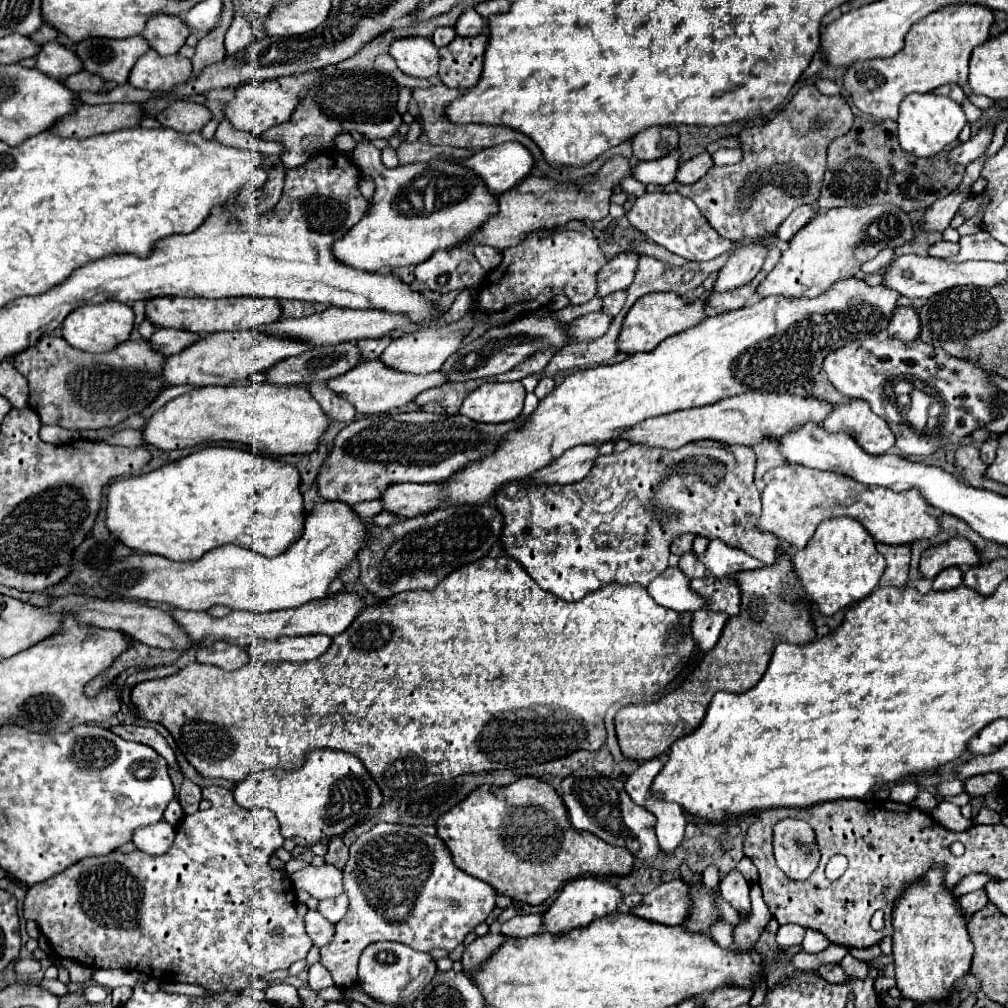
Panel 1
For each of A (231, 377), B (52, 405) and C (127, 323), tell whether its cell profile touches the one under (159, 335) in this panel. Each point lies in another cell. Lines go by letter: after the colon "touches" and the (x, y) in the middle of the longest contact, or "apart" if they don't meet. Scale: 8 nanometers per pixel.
A: touches (184, 348)
B: touches (154, 350)
C: apart

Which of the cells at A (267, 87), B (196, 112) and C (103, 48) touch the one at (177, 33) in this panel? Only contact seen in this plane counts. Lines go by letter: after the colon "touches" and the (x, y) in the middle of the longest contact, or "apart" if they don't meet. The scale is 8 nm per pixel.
A: apart
B: apart
C: touches (146, 41)

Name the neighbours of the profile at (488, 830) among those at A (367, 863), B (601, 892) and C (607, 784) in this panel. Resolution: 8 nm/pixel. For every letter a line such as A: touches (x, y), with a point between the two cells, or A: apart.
A: touches (464, 870)
B: touches (578, 876)
C: touches (592, 832)

